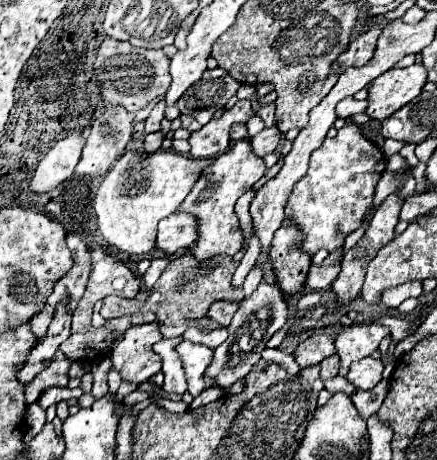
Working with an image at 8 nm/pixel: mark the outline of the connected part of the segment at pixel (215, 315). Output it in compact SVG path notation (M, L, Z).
M214 302L208 310L208 316L226 328L230 324L236 308L238 308L238 304L234 304L234 302Z

